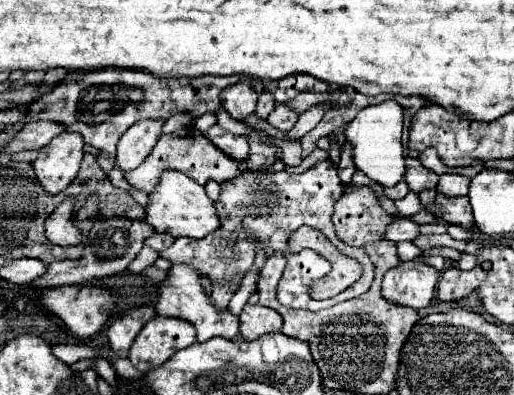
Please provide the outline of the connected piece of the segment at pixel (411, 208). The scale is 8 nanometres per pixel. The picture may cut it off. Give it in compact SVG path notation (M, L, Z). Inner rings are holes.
M409 192L405 198L395 200L395 206L401 212L401 216L413 216L413 214L417 214L421 210L429 210L427 206L421 204L421 200L419 200L419 196L415 192Z

